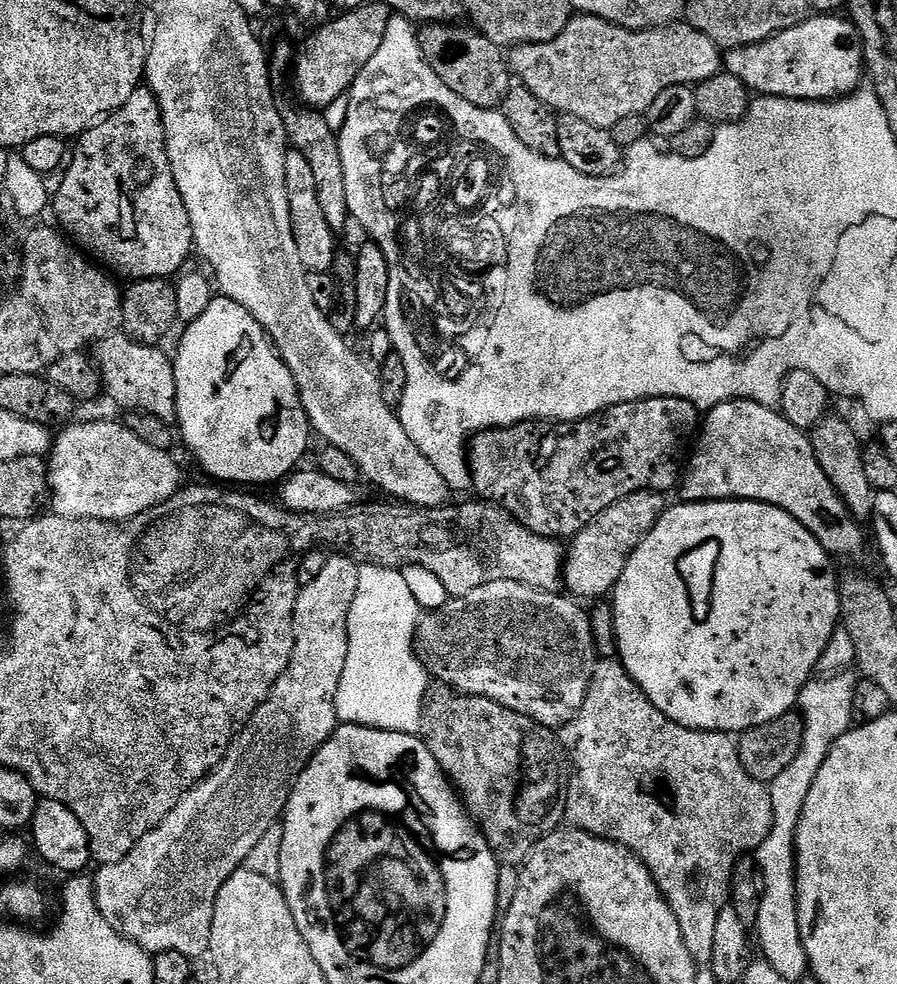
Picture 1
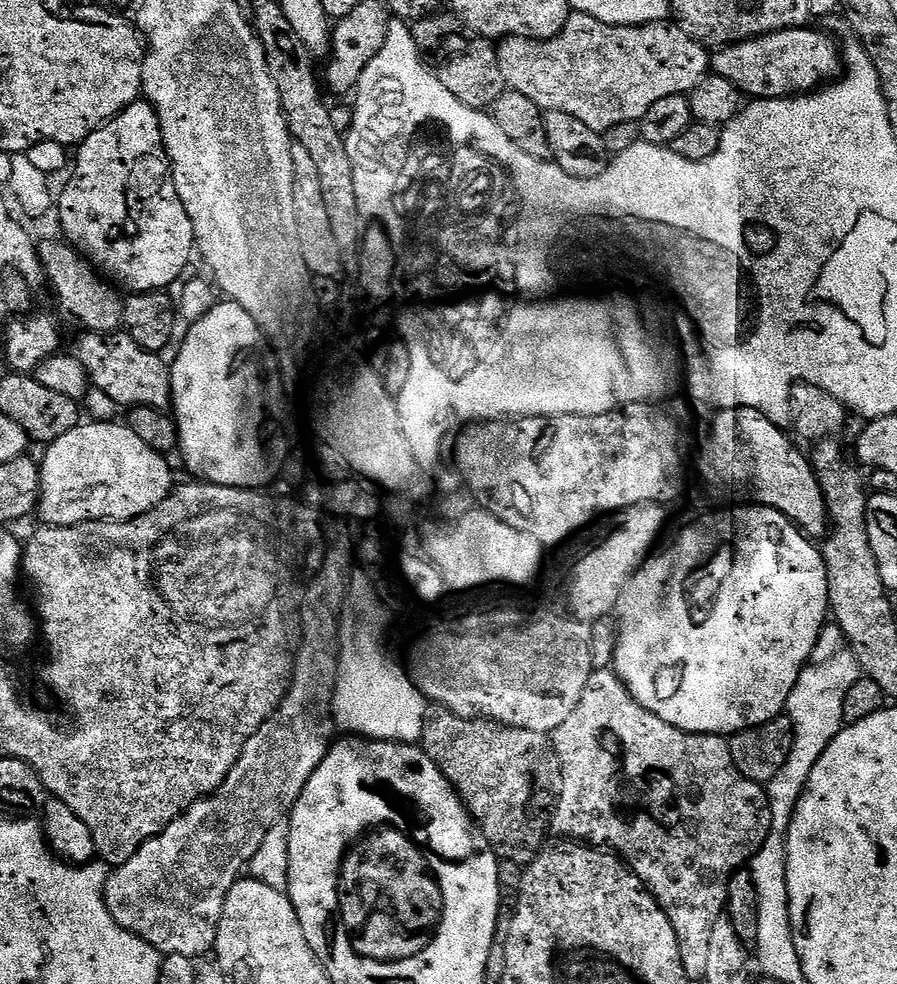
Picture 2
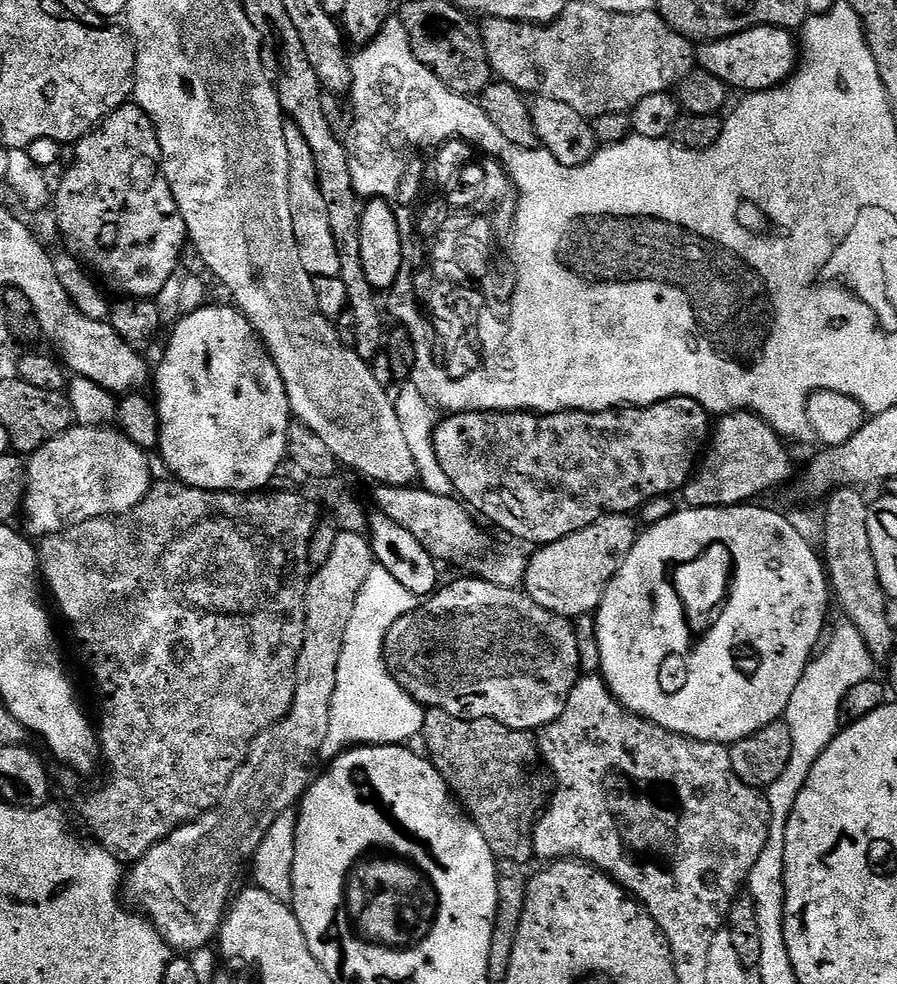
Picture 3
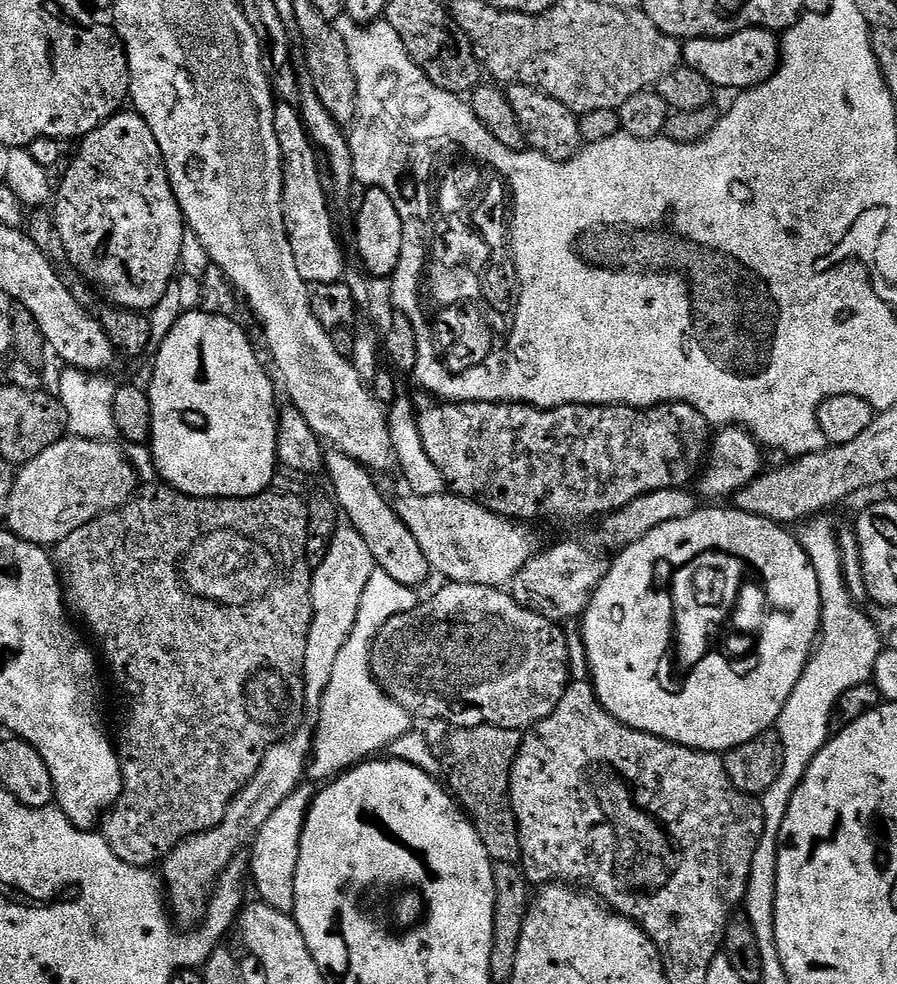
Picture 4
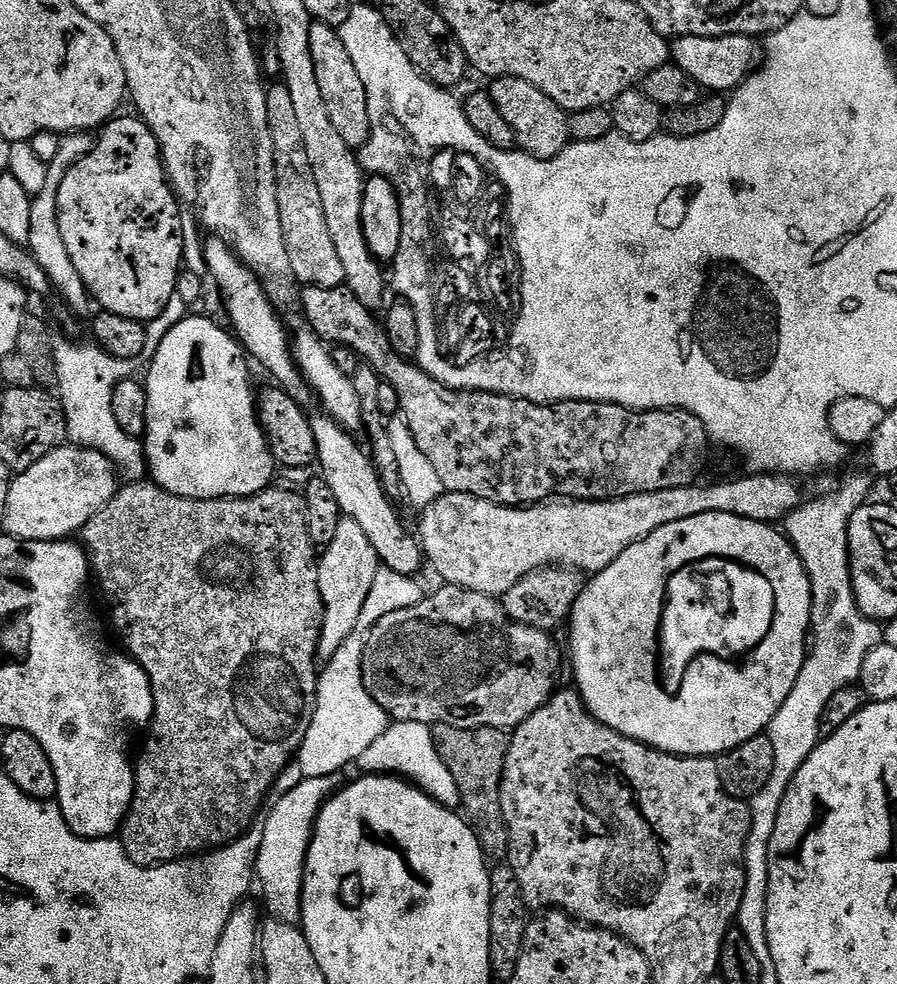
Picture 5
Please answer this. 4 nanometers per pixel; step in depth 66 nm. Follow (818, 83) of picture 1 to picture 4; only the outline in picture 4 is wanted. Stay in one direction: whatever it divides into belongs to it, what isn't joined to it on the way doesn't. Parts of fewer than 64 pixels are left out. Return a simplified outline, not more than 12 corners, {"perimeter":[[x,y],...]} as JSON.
{"perimeter":[[766,28],[689,40],[683,63],[713,89],[747,90],[780,67]]}

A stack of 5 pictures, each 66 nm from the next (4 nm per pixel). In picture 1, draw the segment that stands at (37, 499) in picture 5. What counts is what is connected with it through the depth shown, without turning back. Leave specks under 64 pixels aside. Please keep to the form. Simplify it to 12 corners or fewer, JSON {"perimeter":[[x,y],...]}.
{"perimeter":[[76,423],[47,461],[50,508],[123,522],[180,491],[169,453]]}

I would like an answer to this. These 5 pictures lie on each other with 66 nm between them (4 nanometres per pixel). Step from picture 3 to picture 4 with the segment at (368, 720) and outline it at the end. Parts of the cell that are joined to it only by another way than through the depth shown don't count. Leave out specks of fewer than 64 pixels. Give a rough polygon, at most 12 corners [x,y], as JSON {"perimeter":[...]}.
{"perimeter":[[368,584],[314,724],[309,781],[383,753],[413,717],[380,689],[372,644],[402,610]]}

